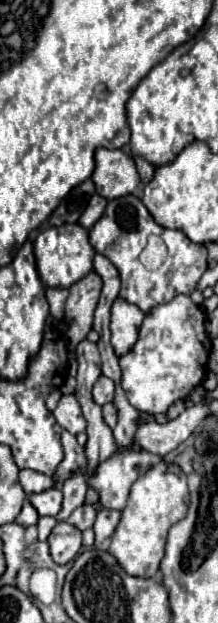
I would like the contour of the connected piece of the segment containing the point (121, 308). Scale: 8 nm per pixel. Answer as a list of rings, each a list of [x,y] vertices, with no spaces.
[[[122,299],[114,301],[112,321],[110,321],[110,331],[112,331],[110,341],[116,351],[116,357],[124,357],[134,347],[142,319],[144,319],[144,313],[136,305],[130,305]]]

